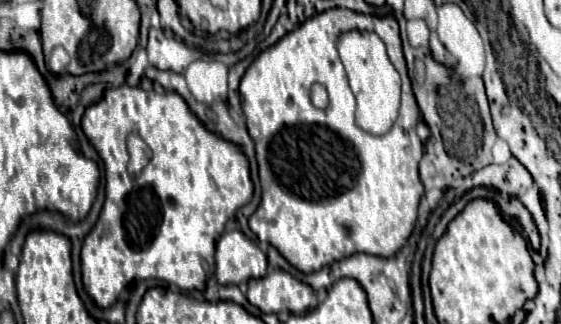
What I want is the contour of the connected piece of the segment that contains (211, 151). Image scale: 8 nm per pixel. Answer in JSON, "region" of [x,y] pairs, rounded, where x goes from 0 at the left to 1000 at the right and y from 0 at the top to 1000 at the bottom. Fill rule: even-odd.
{"region":[[[216,259],[212,272],[198,272],[198,278],[187,278],[180,309],[162,321],[152,352],[148,352],[148,407],[155,414],[155,426],[162,432],[162,444],[169,451],[169,463],[176,469],[176,481],[184,488],[187,500],[187,543],[191,543],[191,574],[187,574],[187,630],[184,630],[184,648],[176,660],[176,679],[173,691],[162,704],[162,716],[155,722],[152,747],[148,747],[148,772],[144,772],[144,821],[148,821],[148,877],[159,901],[159,914],[173,932],[173,944],[180,951],[194,951],[198,938],[205,938],[216,914],[216,901],[226,889],[226,877],[234,864],[262,864],[262,858],[280,858],[280,864],[294,864],[301,877],[312,877],[316,889],[323,895],[362,895],[373,852],[380,846],[383,833],[383,747],[387,747],[387,728],[398,716],[401,704],[401,685],[419,660],[422,642],[430,642],[433,630],[440,630],[451,605],[451,562],[447,562],[447,537],[444,537],[444,494],[440,481],[433,475],[433,463],[422,451],[422,444],[412,444],[408,432],[401,432],[398,420],[390,420],[387,407],[376,407],[365,395],[365,383],[333,333],[333,315],[316,290],[316,284],[280,284],[280,278],[258,278],[251,265],[241,265],[234,272],[230,259]],[[230,407],[248,407],[248,420],[266,444],[266,457],[273,463],[273,488],[269,500],[255,519],[251,543],[244,556],[230,556],[230,537],[226,537],[226,500],[230,500],[230,475],[226,475],[226,451],[223,451],[223,426]]]}

